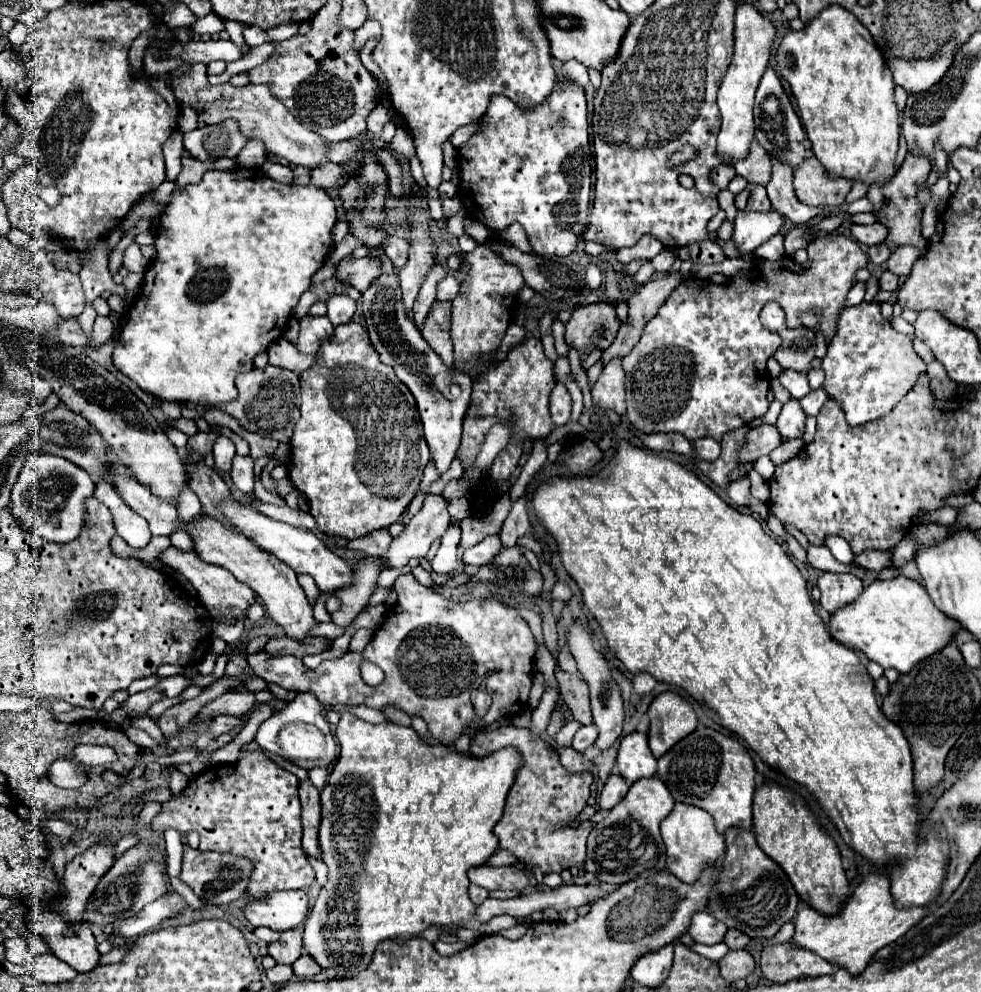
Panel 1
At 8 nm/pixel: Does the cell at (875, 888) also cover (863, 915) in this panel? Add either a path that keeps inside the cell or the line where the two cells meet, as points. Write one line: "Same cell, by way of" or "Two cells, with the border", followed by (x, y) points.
Same cell, by way of (871, 902)

